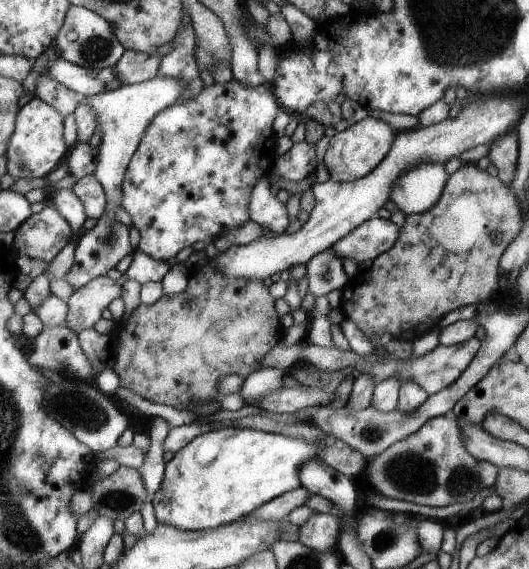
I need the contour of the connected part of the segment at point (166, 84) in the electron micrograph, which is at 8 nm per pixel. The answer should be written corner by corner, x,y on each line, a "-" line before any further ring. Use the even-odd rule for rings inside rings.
157,75
142,83
121,85
114,91
83,96
83,101
89,103
95,111
97,128
102,132
101,143
97,147
98,161
94,175
106,192
106,209
103,215
115,218
115,210
122,207
122,182
125,180
131,157
142,141
142,134
159,111
177,102
185,88
186,83
182,79

